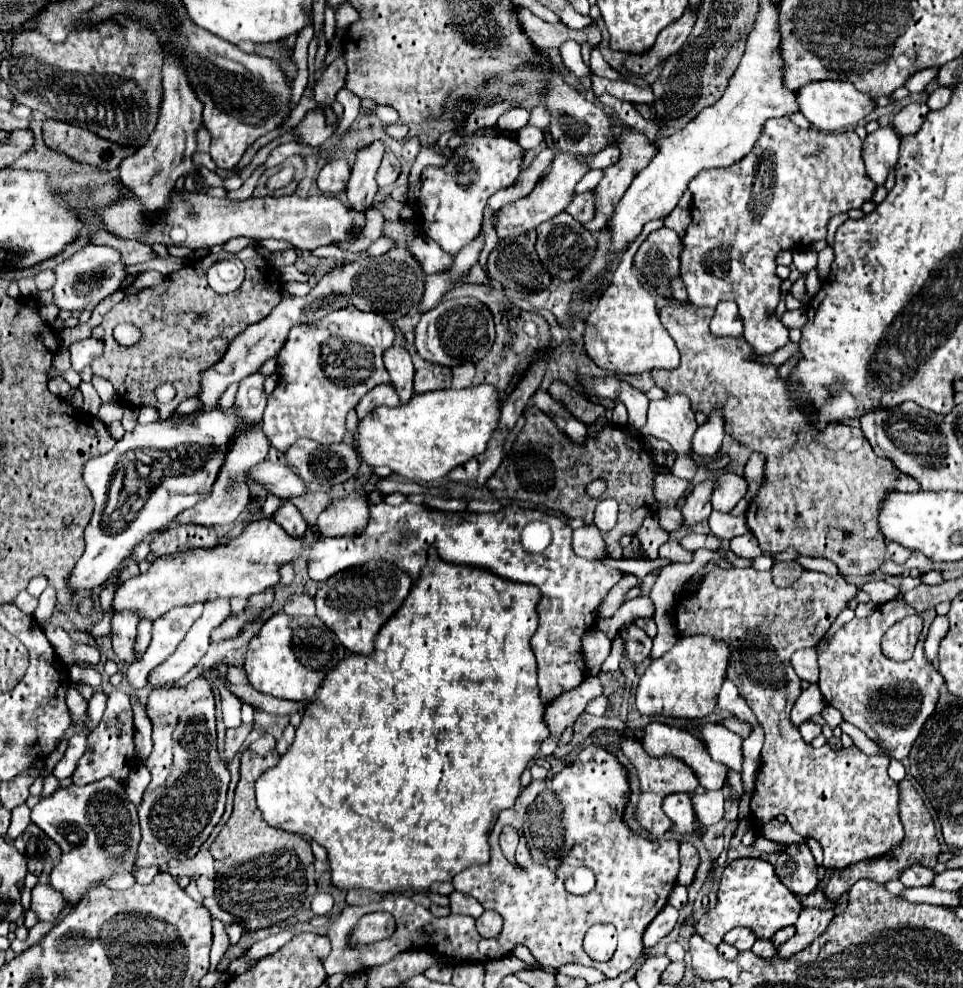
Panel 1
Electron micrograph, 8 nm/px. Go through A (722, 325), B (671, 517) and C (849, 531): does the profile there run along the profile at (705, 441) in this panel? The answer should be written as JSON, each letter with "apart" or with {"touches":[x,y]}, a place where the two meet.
{"A":"apart","B":"apart","C":{"touches":[723,418]}}

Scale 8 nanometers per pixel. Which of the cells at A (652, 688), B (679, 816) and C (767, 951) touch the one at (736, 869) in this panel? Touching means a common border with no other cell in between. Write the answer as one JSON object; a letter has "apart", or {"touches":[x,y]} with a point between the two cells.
{"A":"apart","B":"apart","C":{"touches":[763,939]}}

